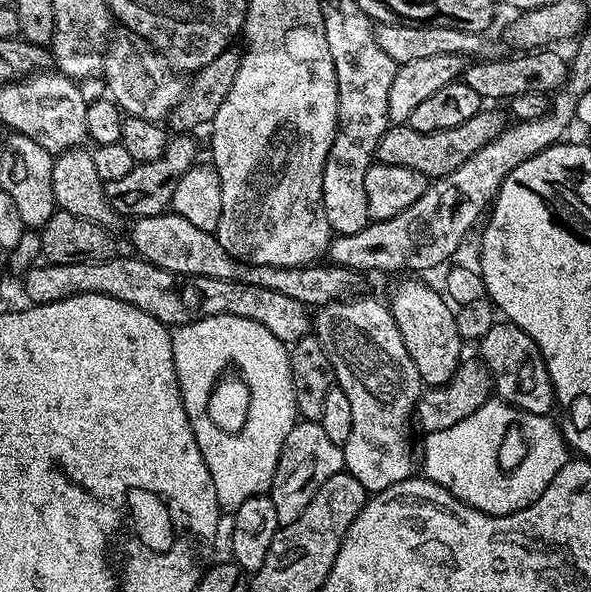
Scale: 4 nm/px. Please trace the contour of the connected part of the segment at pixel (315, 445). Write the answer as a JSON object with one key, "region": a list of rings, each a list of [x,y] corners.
{"region":[[[297,422],[294,430],[286,434],[278,470],[274,474],[270,489],[278,522],[282,526],[294,522],[300,517],[302,510],[310,506],[314,494],[322,490],[322,482],[326,482],[326,478],[334,478],[334,474],[343,471],[345,471],[343,447],[330,442],[326,430],[322,430],[318,422]]]}

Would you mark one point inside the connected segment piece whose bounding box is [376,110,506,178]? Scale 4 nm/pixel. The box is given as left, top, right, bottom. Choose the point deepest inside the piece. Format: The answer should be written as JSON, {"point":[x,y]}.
{"point":[434,154]}

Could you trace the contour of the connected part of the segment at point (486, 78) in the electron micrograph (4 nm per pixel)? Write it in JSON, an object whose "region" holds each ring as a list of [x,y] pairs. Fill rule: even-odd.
{"region":[[[524,50],[519,54],[512,54],[516,56],[504,56],[501,60],[480,58],[465,67],[462,79],[464,84],[479,94],[481,101],[484,102],[488,100],[508,102],[518,94],[535,92],[552,94],[568,81],[569,61],[550,51],[552,50]]]}

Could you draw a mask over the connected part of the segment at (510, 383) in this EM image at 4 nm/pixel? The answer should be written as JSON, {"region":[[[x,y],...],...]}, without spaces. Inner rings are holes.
{"region":[[[497,322],[490,326],[490,330],[486,330],[486,334],[478,342],[478,348],[479,359],[488,367],[495,395],[499,399],[530,414],[546,416],[553,411],[554,397],[546,362],[526,330],[507,322]]]}

